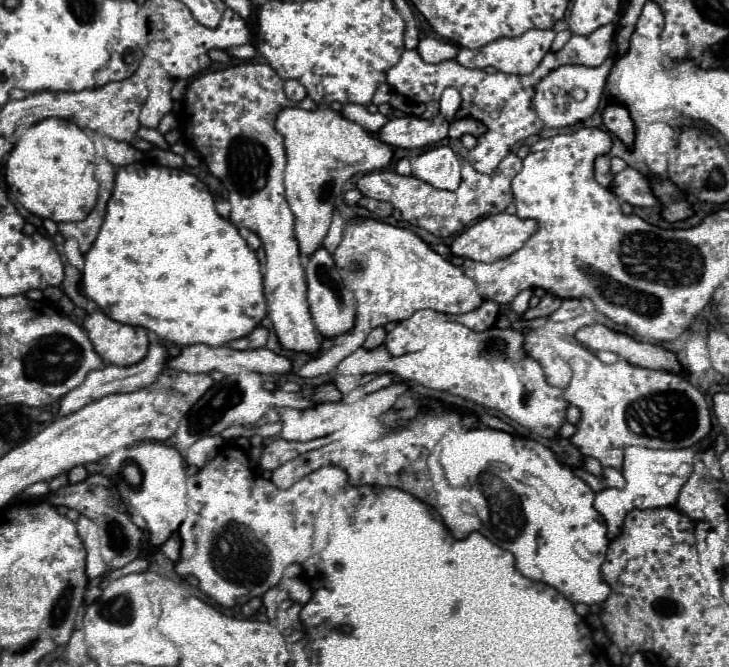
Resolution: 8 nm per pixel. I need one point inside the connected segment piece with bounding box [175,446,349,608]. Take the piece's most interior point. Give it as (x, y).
(237, 517)

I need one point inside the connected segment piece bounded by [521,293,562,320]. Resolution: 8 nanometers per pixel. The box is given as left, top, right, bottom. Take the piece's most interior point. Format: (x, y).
(549, 303)

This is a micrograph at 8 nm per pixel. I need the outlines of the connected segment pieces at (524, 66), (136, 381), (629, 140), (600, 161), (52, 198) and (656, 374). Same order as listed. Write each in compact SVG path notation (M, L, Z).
M529 30L519 38L499 38L493 40L485 46L481 46L479 50L469 50L469 48L461 48L461 52L457 54L457 62L467 66L467 68L487 68L493 66L499 72L505 74L531 74L539 62L543 60L543 56L549 52L551 42L555 38L553 30Z
M157 342L157 344L151 344L149 346L149 352L147 356L133 364L133 366L113 366L113 364L107 364L103 370L93 370L89 372L89 376L85 378L85 382L81 386L77 386L75 390L71 390L67 396L61 398L61 404L59 404L59 416L67 416L67 414L73 414L77 412L79 408L83 408L85 404L93 402L93 400L99 400L107 394L123 394L123 392L135 392L139 388L147 388L151 386L159 374L165 370L167 362L175 356L181 354L181 348L175 346L175 344L163 344L163 342Z
M609 104L605 108L605 112L603 112L603 124L607 126L609 132L613 132L615 136L619 136L625 146L633 144L635 126L633 126L633 120L631 120L631 116L629 116L629 112L627 112L625 106Z
M599 156L595 160L595 180L603 188L611 188L611 184L613 184L613 172L609 168L609 156Z
M45 118L37 124L15 128L13 150L5 162L5 184L31 214L53 222L77 222L97 202L93 162L95 146L85 130L63 118Z
M565 340L559 356L571 366L573 380L565 400L581 410L581 422L571 442L585 456L597 458L607 468L621 470L627 446L691 448L711 430L711 412L705 396L681 374L633 366L627 360L603 364L595 352Z

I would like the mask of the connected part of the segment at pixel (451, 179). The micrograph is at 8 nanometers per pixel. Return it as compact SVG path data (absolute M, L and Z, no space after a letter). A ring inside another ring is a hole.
M447 146L431 148L419 156L409 158L411 176L441 188L441 190L457 190L461 182L461 162L457 154Z

